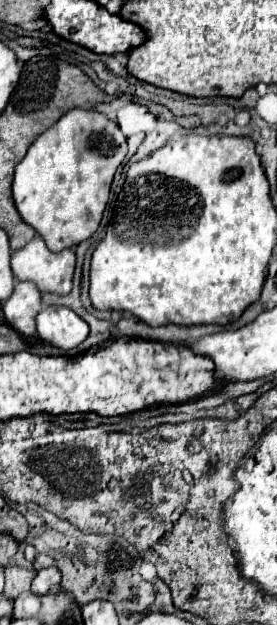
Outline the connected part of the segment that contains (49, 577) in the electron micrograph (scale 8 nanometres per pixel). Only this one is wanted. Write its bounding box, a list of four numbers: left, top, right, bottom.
[32,568,60,594]

